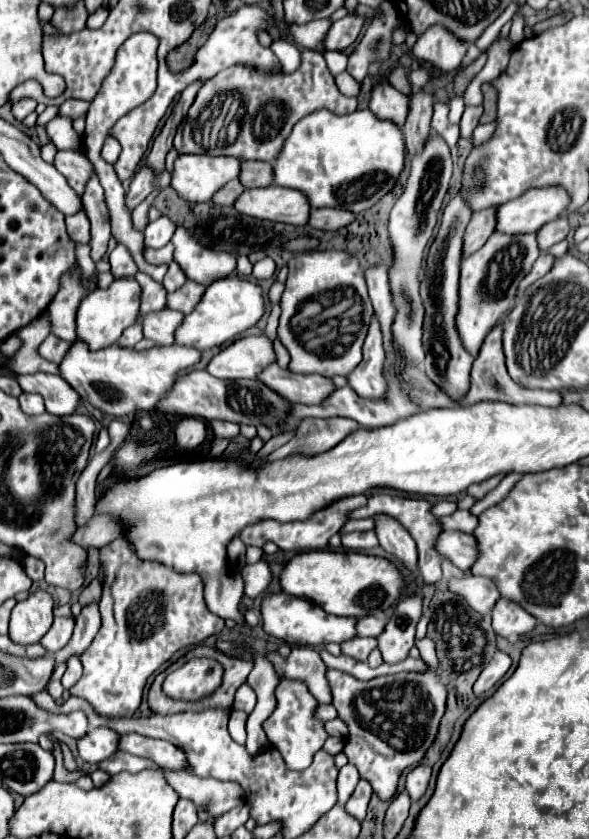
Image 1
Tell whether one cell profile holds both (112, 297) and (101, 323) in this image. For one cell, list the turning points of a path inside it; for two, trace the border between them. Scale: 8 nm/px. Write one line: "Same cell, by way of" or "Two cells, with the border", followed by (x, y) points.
Same cell, by way of (110, 310)

